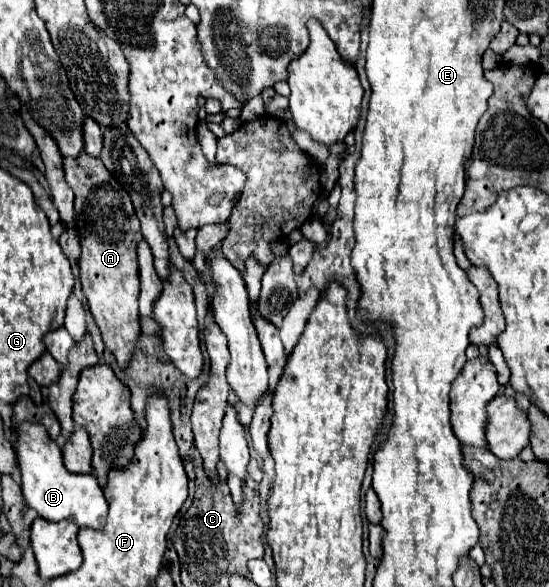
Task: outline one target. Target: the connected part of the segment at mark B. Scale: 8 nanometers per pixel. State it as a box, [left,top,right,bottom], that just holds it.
[17,423,107,529]

